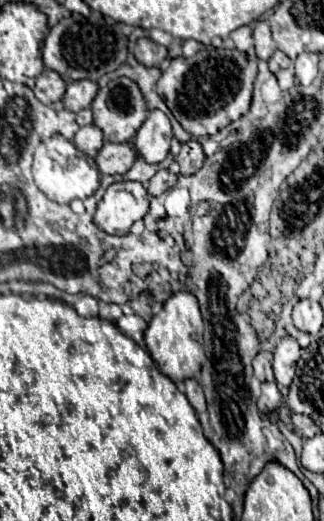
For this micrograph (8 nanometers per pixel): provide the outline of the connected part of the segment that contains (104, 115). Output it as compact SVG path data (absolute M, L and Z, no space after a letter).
M120 77L110 81L106 87L98 91L98 95L92 101L92 113L94 113L94 125L102 131L106 141L130 143L138 133L140 125L144 123L148 109L146 109L146 101L140 87L136 87L136 83L132 83L130 79Z

